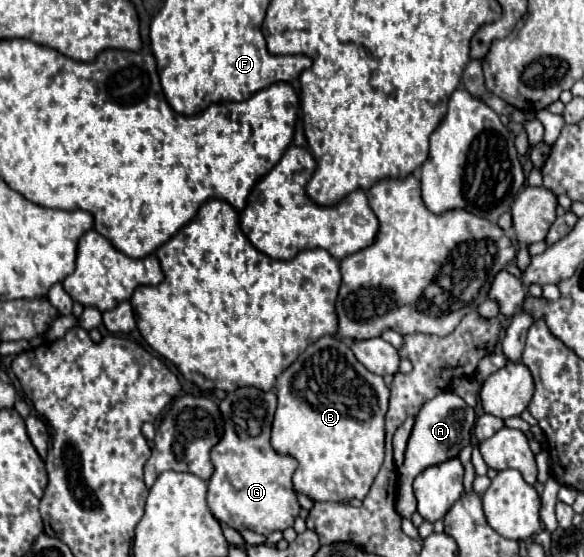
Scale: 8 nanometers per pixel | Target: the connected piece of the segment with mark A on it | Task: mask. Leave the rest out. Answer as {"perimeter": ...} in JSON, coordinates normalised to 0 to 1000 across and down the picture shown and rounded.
{"perimeter":[[[762,702],[745,709],[738,720],[724,727],[724,734],[714,745],[707,777],[700,785],[693,831],[682,840],[682,878],[680,878],[680,921],[693,932],[704,932],[704,925],[714,917],[714,899],[709,890],[707,860],[731,838],[748,835],[755,828],[765,828],[772,820],[783,820],[786,810],[807,792],[807,767],[813,763],[813,738],[803,731],[786,709],[776,702]]]}

